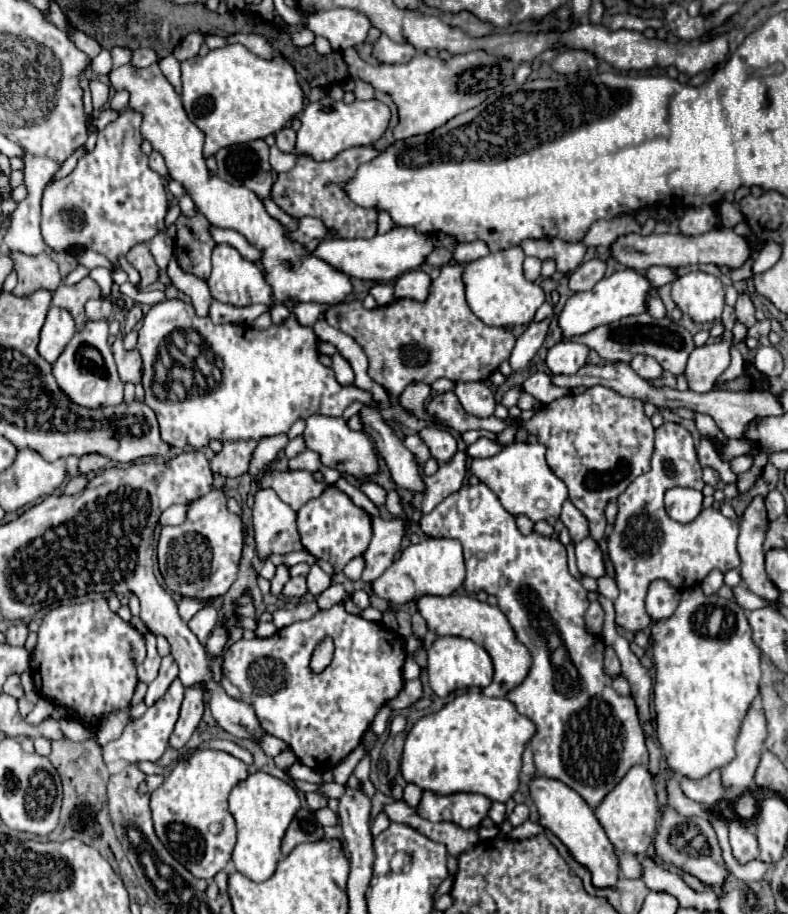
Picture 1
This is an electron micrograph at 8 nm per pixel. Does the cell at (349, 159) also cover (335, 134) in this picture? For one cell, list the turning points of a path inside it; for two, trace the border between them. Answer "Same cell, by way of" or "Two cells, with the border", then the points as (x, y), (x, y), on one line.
Two cells, with the border (297, 153), (310, 155), (317, 161), (330, 161), (337, 158), (338, 154), (341, 154), (344, 150), (372, 145)

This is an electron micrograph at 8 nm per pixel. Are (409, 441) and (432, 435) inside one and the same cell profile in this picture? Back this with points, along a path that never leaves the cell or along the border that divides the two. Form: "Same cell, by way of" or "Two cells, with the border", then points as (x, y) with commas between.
Two cells, with the border (418, 434), (420, 435), (420, 438), (422, 438), (422, 440), (428, 445), (428, 448), (430, 448), (431, 457)

